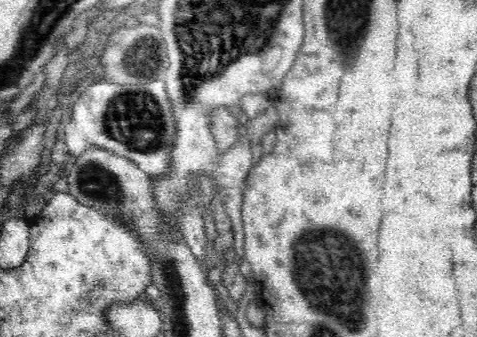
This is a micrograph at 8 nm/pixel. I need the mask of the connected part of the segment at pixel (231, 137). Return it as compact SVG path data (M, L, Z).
M217 107L209 113L209 128L217 142L219 152L229 151L239 141L238 118L234 111L227 107Z

